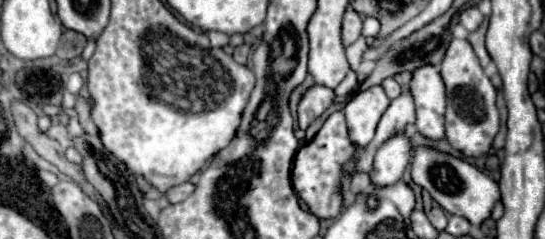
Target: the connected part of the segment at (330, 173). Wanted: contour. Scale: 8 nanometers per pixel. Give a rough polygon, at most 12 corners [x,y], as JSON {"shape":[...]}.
{"shape":[[335,111],[299,147],[291,181],[317,219],[343,209],[343,165],[355,155]]}

